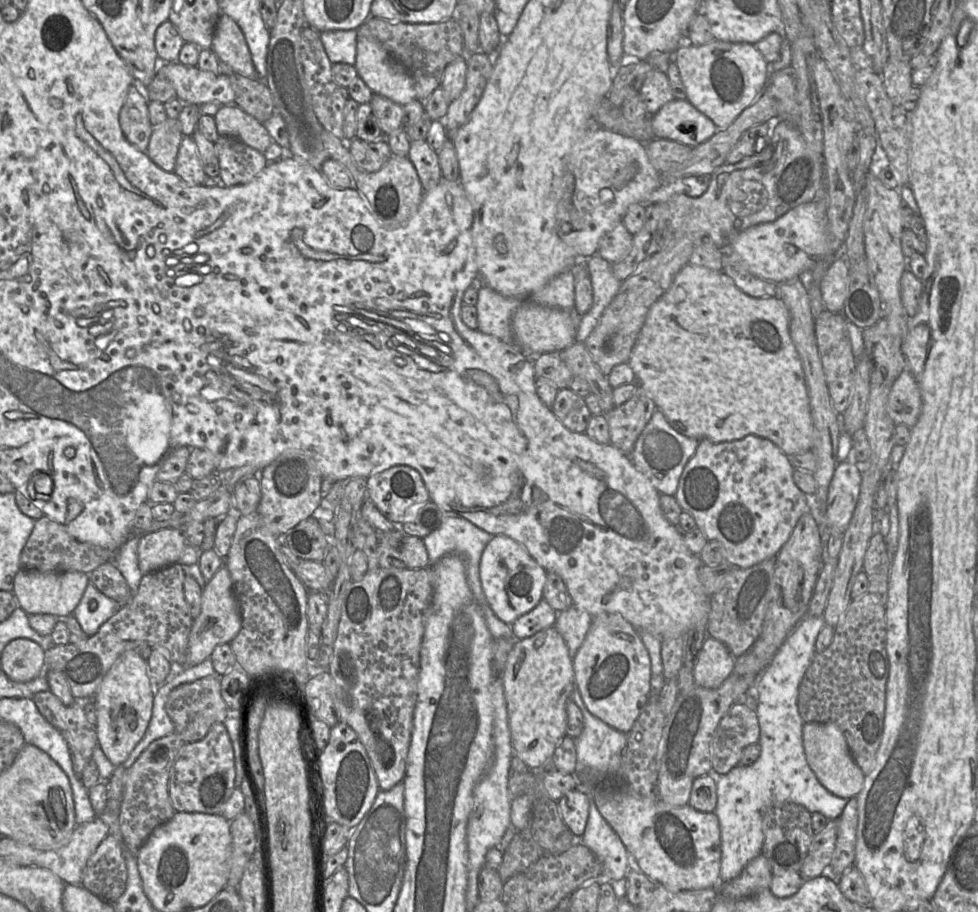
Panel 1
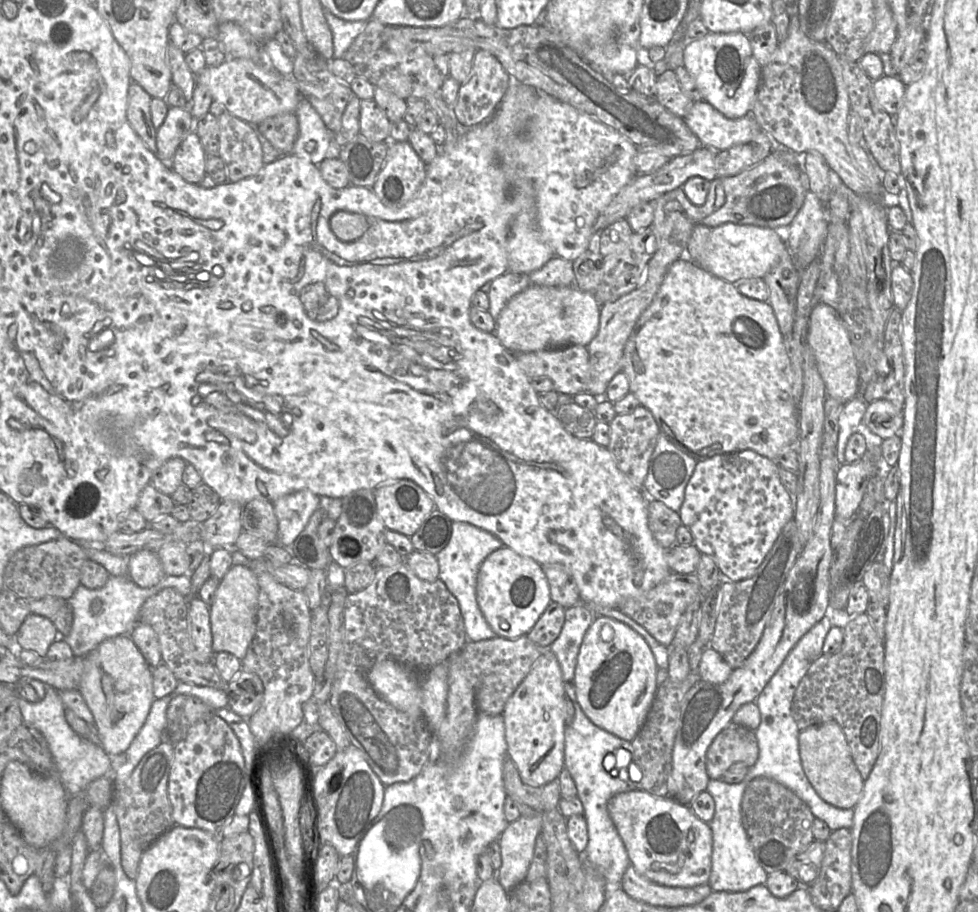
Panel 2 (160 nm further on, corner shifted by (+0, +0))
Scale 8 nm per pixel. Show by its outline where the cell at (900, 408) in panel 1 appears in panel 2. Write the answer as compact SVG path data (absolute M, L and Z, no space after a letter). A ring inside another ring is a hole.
M885 399L868 403L862 419L867 430L882 440L894 435L900 436L903 421L903 411Z

